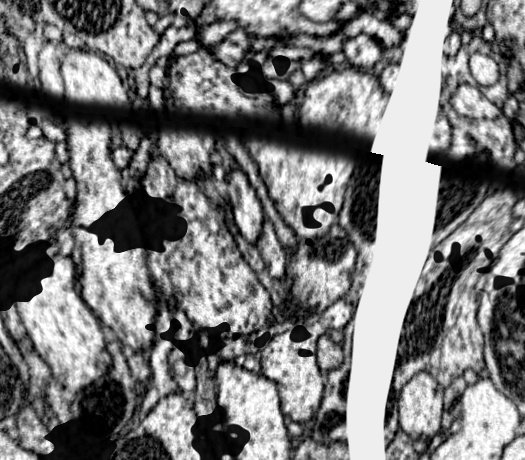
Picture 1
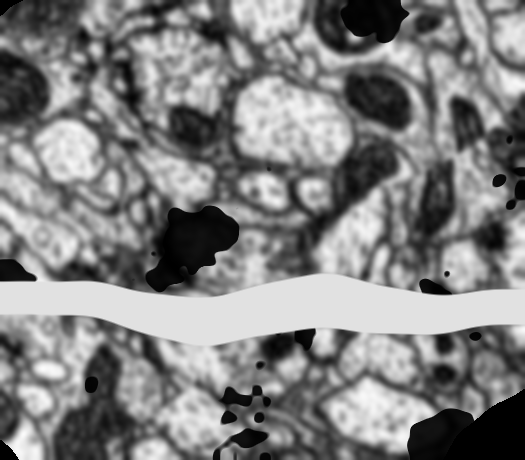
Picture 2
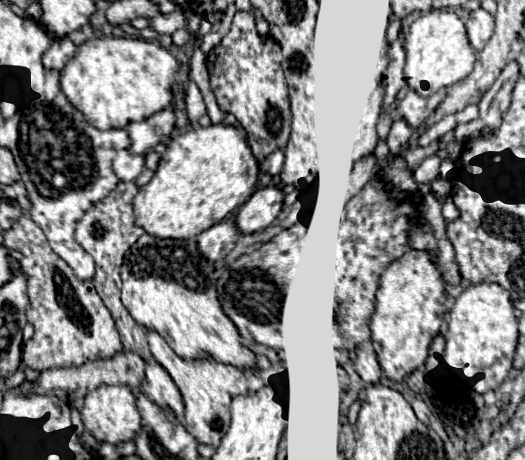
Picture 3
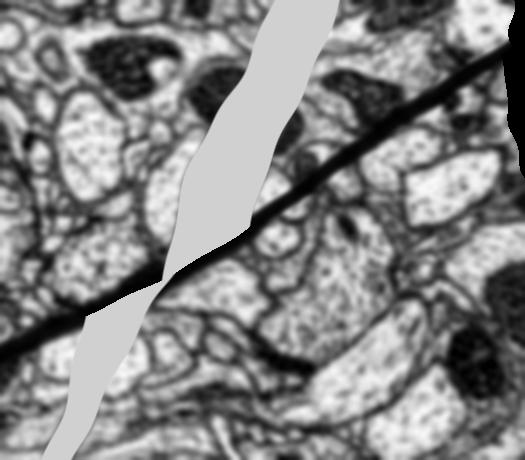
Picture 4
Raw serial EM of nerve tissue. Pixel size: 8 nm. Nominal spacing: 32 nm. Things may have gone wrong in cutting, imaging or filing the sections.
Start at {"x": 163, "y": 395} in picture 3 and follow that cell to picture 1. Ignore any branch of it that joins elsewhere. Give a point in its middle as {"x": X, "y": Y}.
{"x": 328, "y": 354}

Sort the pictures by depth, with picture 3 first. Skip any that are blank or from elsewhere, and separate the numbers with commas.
3, 2, 4, 1

